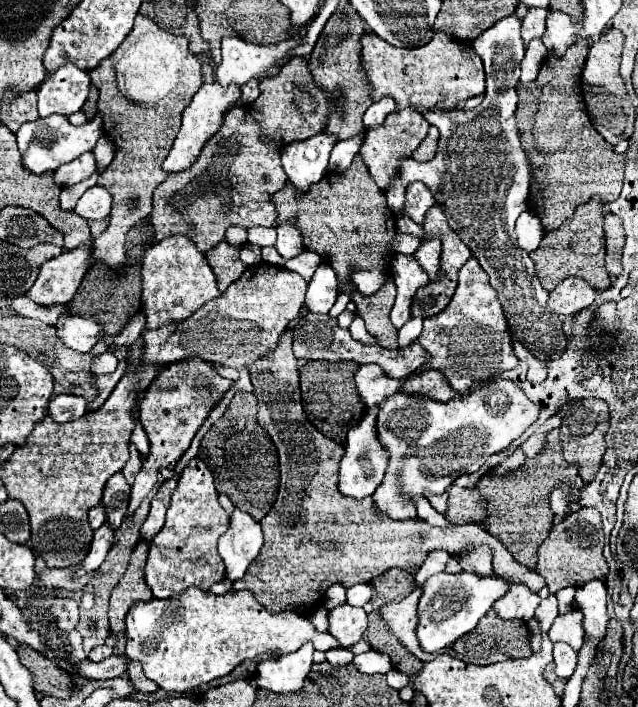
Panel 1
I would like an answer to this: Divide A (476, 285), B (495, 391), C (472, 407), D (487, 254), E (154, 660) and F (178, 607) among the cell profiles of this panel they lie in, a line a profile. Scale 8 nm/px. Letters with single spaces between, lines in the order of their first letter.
A
B C
D
E F

